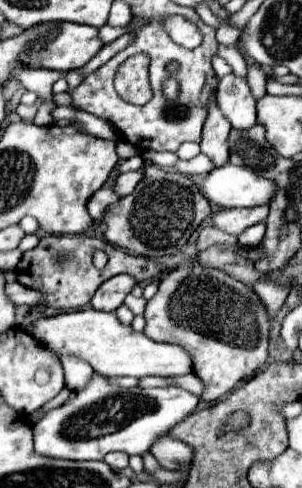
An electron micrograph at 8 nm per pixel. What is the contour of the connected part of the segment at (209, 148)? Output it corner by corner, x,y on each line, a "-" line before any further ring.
212,95
210,105
208,105
208,119
204,123
200,147
202,147
202,153
208,155
214,161
214,167
222,167
222,165
228,163
230,147
226,145
226,141
228,141
230,129
232,129
230,123
220,113
220,109
216,105
216,97

